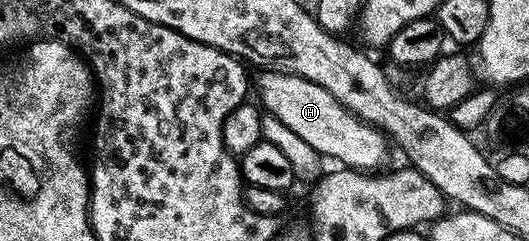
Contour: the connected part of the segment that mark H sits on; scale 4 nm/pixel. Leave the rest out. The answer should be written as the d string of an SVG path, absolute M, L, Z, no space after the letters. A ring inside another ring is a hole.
M262 70L257 75L259 96L257 99L261 107L279 119L284 126L288 126L297 137L308 142L321 157L331 156L347 169L378 168L377 164L386 156L387 137L373 124L367 124L365 120L353 116L339 100L328 94L328 90L324 90L324 86L316 86L316 82L308 82L308 78L290 76L286 72Z

